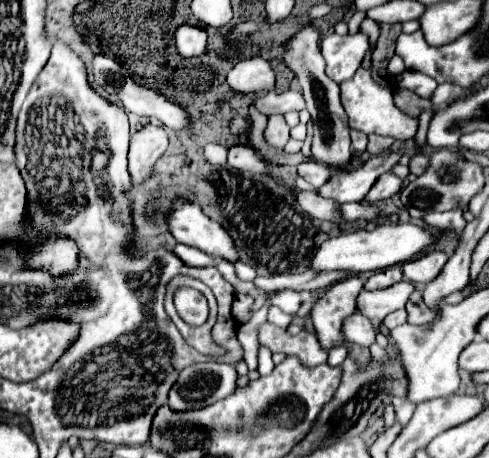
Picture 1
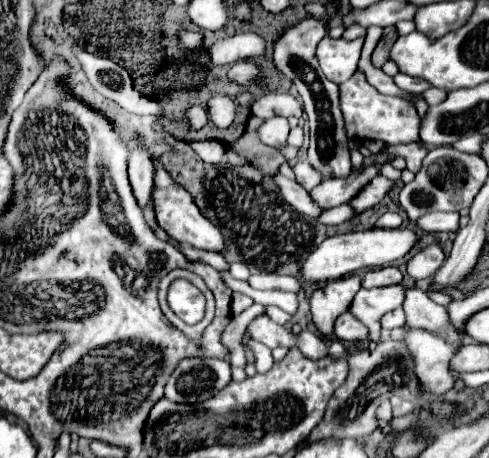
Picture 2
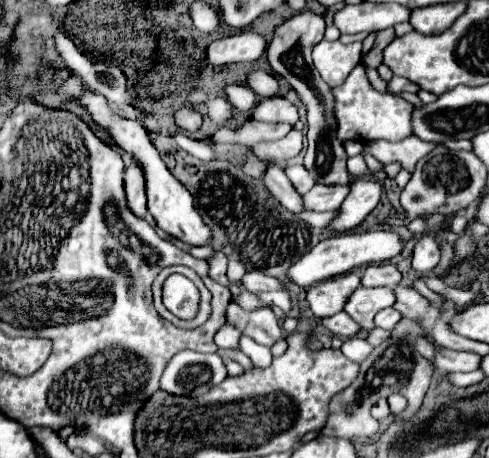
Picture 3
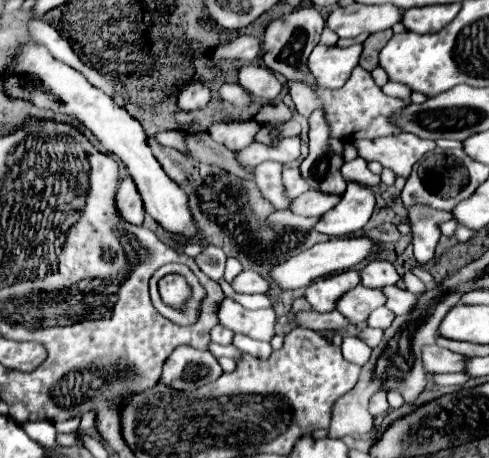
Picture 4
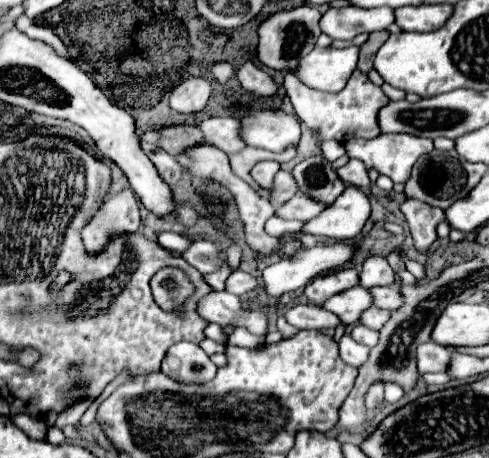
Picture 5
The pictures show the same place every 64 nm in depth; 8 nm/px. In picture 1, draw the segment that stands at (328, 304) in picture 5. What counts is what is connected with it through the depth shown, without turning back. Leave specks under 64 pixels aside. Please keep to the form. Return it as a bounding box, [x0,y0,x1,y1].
[358,280,414,348]

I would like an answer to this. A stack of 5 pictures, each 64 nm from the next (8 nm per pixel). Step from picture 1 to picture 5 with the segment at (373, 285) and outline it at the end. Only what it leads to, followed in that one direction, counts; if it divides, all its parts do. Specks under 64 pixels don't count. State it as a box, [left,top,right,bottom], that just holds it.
[360,256,394,286]

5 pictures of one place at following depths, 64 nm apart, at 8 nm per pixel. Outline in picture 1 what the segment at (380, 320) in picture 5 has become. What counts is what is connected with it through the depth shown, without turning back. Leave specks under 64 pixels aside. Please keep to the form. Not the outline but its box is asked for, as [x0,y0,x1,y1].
[384,310,406,330]

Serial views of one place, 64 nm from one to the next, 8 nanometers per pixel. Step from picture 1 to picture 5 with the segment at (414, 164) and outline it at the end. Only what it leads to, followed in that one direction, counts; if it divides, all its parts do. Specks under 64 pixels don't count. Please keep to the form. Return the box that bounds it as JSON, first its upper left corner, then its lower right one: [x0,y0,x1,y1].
[344,134,434,184]

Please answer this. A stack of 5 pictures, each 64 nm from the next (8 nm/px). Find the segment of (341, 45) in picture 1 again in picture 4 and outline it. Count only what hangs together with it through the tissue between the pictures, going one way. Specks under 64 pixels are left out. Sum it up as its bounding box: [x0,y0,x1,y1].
[308,44,362,90]

